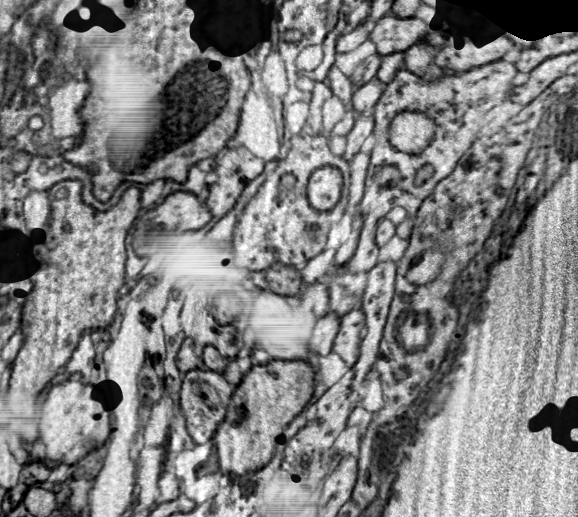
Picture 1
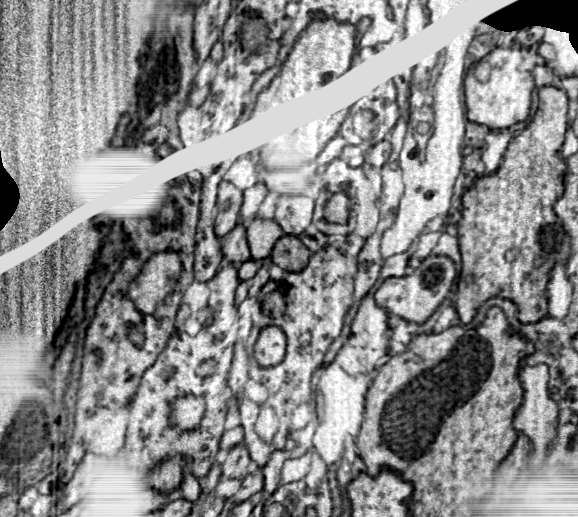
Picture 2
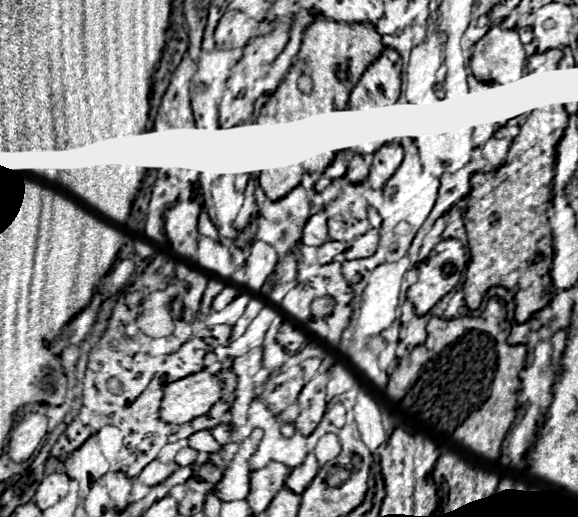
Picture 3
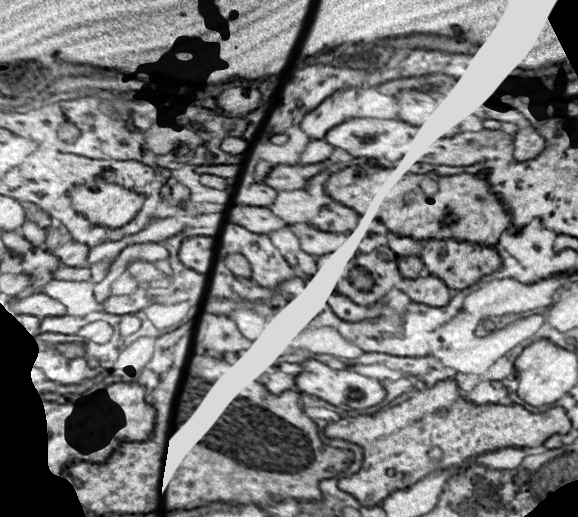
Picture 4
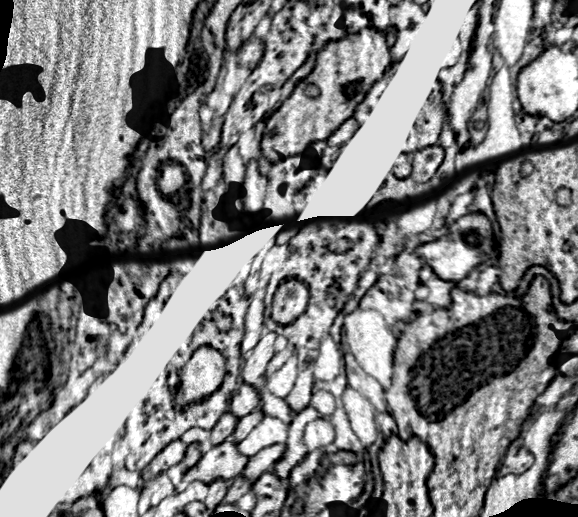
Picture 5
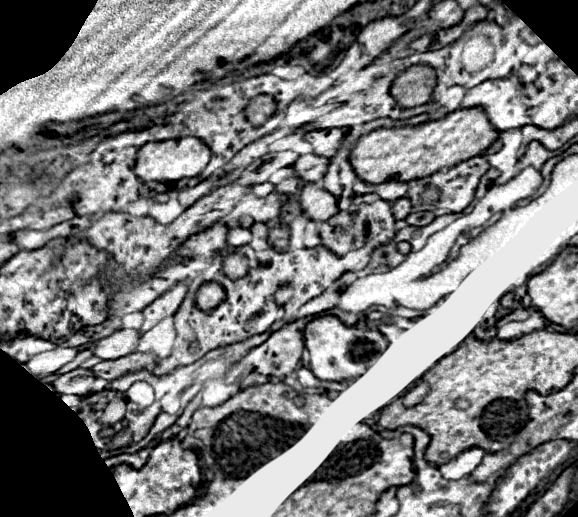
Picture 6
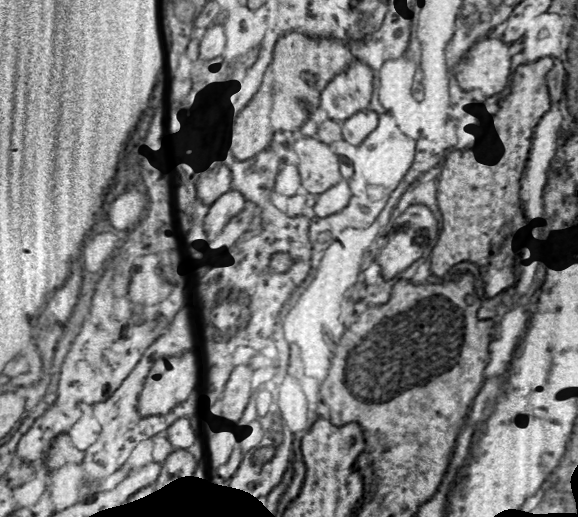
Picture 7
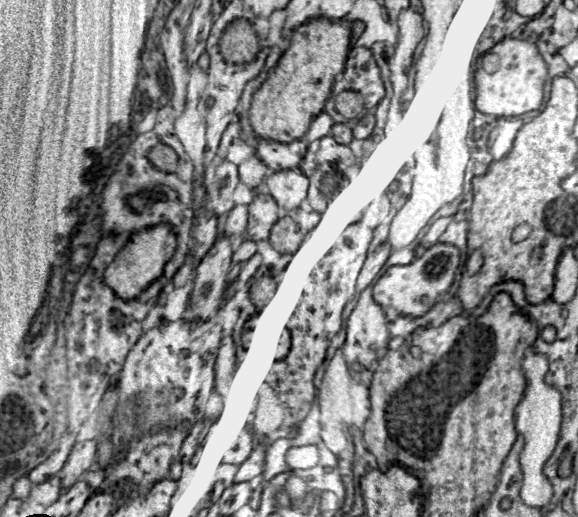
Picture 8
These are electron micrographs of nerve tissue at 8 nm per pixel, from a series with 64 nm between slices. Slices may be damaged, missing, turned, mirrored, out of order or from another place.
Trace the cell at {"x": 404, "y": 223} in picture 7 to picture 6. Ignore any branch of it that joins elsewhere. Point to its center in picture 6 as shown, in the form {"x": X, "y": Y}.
{"x": 336, "y": 352}

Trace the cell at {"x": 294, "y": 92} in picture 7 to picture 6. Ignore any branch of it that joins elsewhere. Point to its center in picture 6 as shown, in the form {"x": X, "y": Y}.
{"x": 402, "y": 155}

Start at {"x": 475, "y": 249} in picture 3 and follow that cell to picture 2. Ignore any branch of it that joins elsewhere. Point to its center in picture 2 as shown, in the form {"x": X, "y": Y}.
{"x": 514, "y": 210}

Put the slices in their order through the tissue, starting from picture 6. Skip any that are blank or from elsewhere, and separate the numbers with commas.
6, 8, 2, 1, 5, 4, 3, 7

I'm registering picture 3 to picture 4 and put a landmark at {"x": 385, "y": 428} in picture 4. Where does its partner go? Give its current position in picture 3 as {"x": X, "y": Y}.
{"x": 488, "y": 254}

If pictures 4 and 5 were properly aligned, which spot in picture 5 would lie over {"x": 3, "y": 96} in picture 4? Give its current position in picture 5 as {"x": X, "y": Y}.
{"x": 43, "y": 383}

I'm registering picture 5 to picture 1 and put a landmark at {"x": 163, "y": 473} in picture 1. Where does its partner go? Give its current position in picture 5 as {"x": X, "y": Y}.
{"x": 470, "y": 37}

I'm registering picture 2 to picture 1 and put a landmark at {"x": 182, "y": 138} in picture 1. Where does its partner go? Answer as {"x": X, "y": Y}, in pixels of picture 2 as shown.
{"x": 420, "y": 371}

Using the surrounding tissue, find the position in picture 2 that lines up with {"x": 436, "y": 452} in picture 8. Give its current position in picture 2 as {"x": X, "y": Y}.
{"x": 431, "y": 458}

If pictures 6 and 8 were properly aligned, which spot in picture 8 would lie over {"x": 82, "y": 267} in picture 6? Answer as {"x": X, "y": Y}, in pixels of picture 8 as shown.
{"x": 145, "y": 406}

